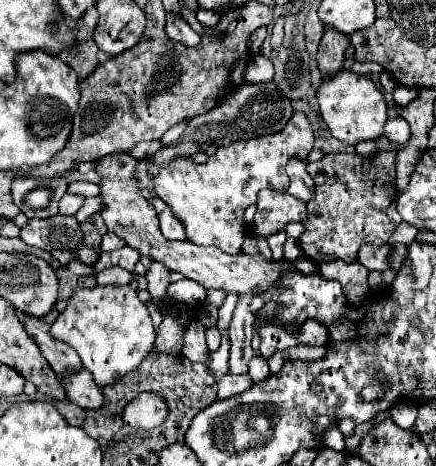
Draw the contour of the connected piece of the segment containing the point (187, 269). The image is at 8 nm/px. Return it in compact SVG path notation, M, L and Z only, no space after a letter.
M117 152L111 156L105 156L103 160L95 162L95 172L101 176L99 182L99 198L103 200L103 220L109 228L109 232L115 232L121 236L127 246L137 248L141 254L149 256L151 260L165 262L173 272L181 272L185 278L191 278L199 282L205 288L221 288L221 290L233 290L241 296L263 296L267 290L275 286L279 276L283 272L297 272L289 262L269 262L263 258L263 254L227 254L215 246L199 246L189 240L173 242L165 240L165 236L159 230L159 218L149 200L143 198L139 180L135 178L135 170L141 160L133 158L129 152Z

